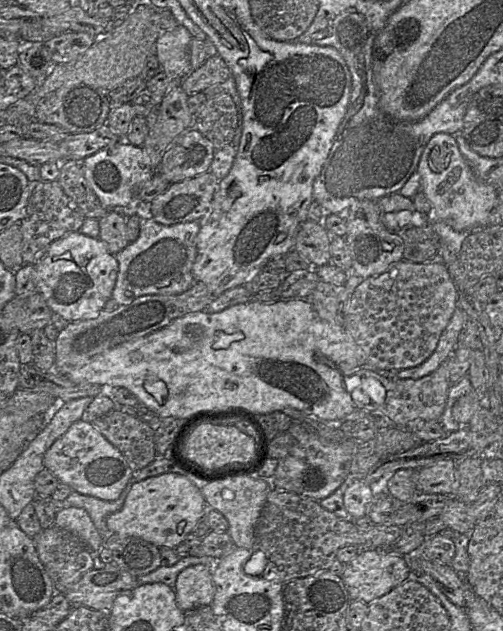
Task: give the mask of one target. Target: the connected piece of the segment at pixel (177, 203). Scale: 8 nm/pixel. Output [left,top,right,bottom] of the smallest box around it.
[150,171,219,225]

